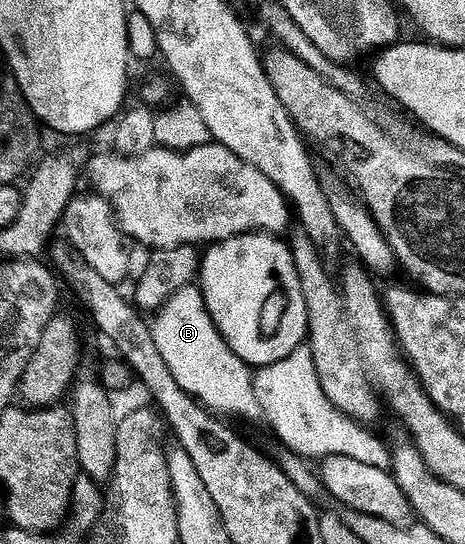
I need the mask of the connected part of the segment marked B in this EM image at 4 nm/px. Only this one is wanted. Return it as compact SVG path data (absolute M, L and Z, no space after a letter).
M198 287L177 290L154 316L155 320L150 321L151 337L161 358L165 358L165 366L169 366L169 374L173 374L181 390L195 397L212 413L227 418L260 415L259 403L253 394L252 369L244 360L237 358L237 354L233 354L217 330Z

